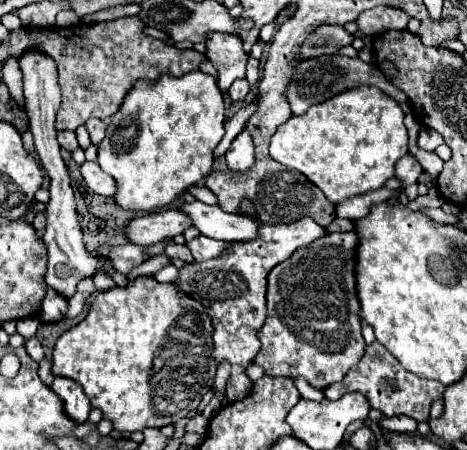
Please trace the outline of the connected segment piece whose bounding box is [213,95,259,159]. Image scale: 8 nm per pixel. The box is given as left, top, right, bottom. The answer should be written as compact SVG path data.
M255 95L251 103L247 103L245 107L241 107L241 109L239 109L239 111L237 111L237 113L225 123L225 135L223 135L221 143L215 147L215 151L213 151L213 159L219 159L221 155L225 155L225 151L229 149L229 145L233 143L233 139L245 129L247 121L249 121L251 115L257 111L257 103L259 103L259 95Z

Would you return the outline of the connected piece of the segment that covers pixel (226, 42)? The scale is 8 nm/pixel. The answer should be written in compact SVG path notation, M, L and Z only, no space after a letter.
M209 33L205 57L215 65L219 77L217 85L227 91L235 79L245 77L249 55L241 49L241 39L233 33Z

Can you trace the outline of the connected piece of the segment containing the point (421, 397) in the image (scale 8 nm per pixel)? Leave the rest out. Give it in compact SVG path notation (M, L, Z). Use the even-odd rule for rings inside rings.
M377 341L365 349L365 357L349 369L349 373L343 377L343 381L333 383L325 389L327 399L339 399L345 393L363 393L369 401L369 405L377 411L381 411L385 417L395 417L395 415L407 415L415 419L417 423L429 421L429 409L431 403L439 397L443 397L443 385L433 381L433 379L421 379L413 373L409 373L383 345Z

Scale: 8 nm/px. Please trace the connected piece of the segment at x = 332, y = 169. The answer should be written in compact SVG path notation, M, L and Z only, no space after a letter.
M353 87L303 115L291 117L271 137L269 155L315 183L331 203L379 189L395 177L395 163L407 153L403 109L395 99L373 87Z

